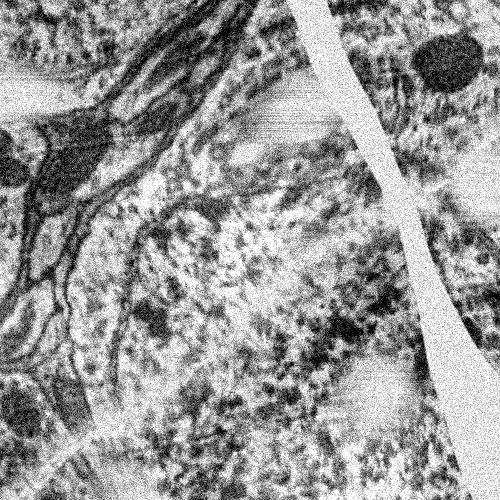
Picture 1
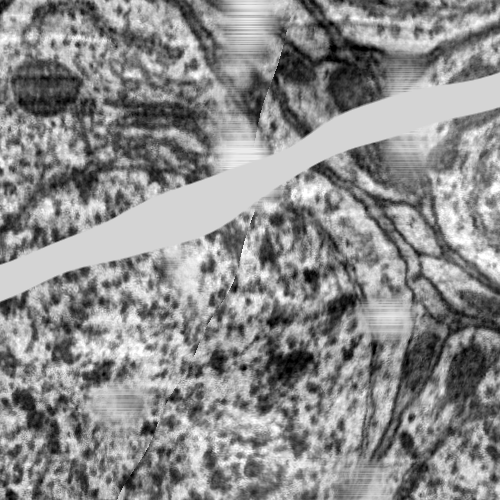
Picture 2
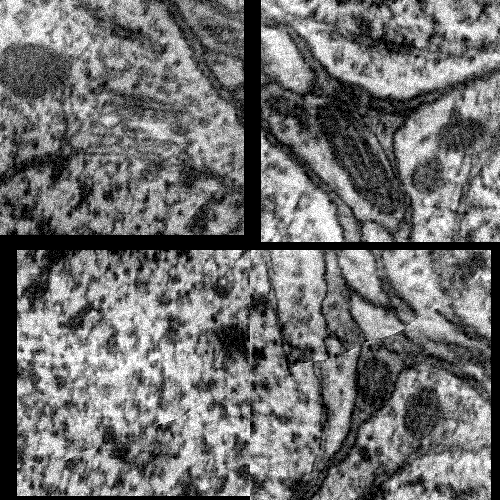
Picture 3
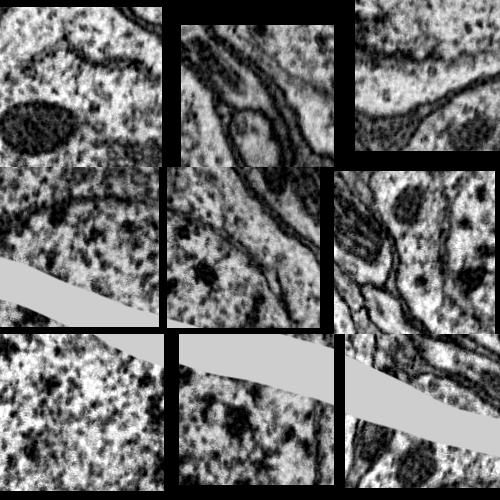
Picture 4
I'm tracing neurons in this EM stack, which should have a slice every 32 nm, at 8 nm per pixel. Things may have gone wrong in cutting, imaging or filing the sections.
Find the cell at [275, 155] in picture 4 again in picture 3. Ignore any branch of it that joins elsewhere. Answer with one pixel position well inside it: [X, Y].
[230, 72]

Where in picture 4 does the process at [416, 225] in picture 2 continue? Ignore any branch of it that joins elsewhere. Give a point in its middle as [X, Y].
[384, 311]

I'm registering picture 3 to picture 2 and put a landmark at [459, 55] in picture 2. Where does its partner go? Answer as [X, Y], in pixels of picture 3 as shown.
[440, 104]

